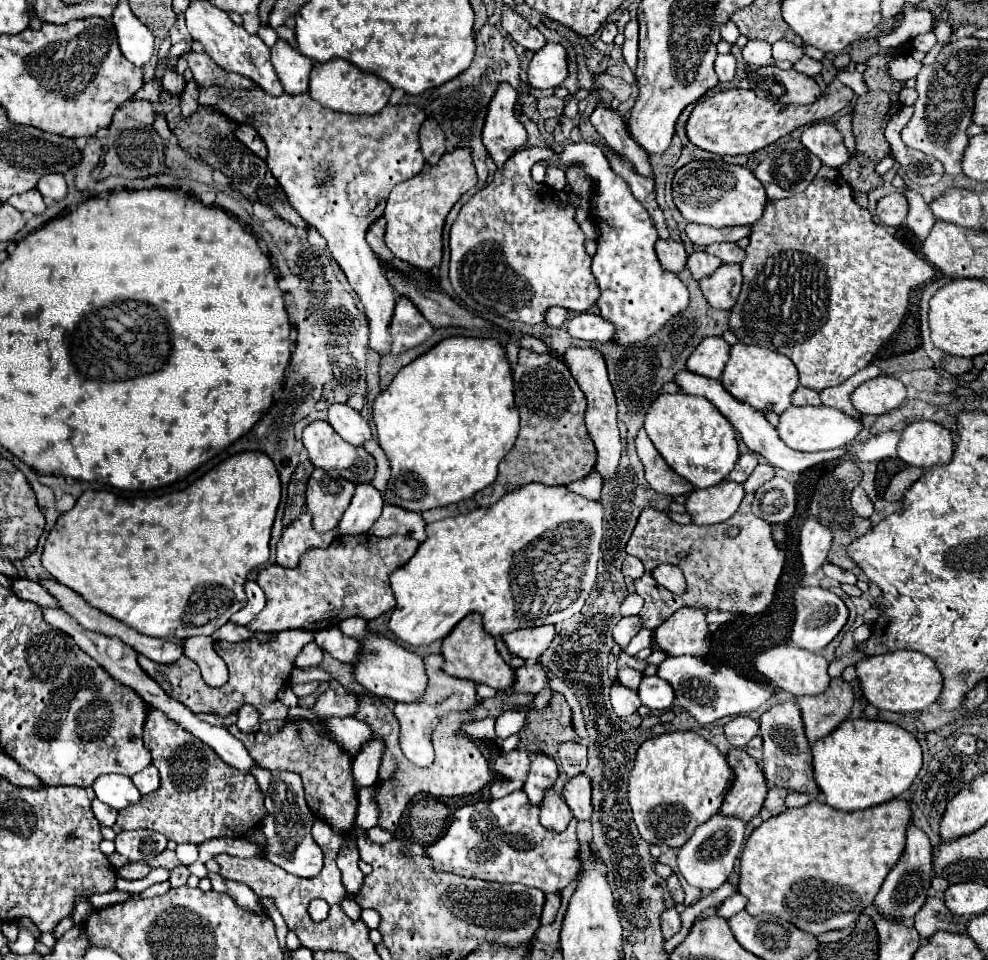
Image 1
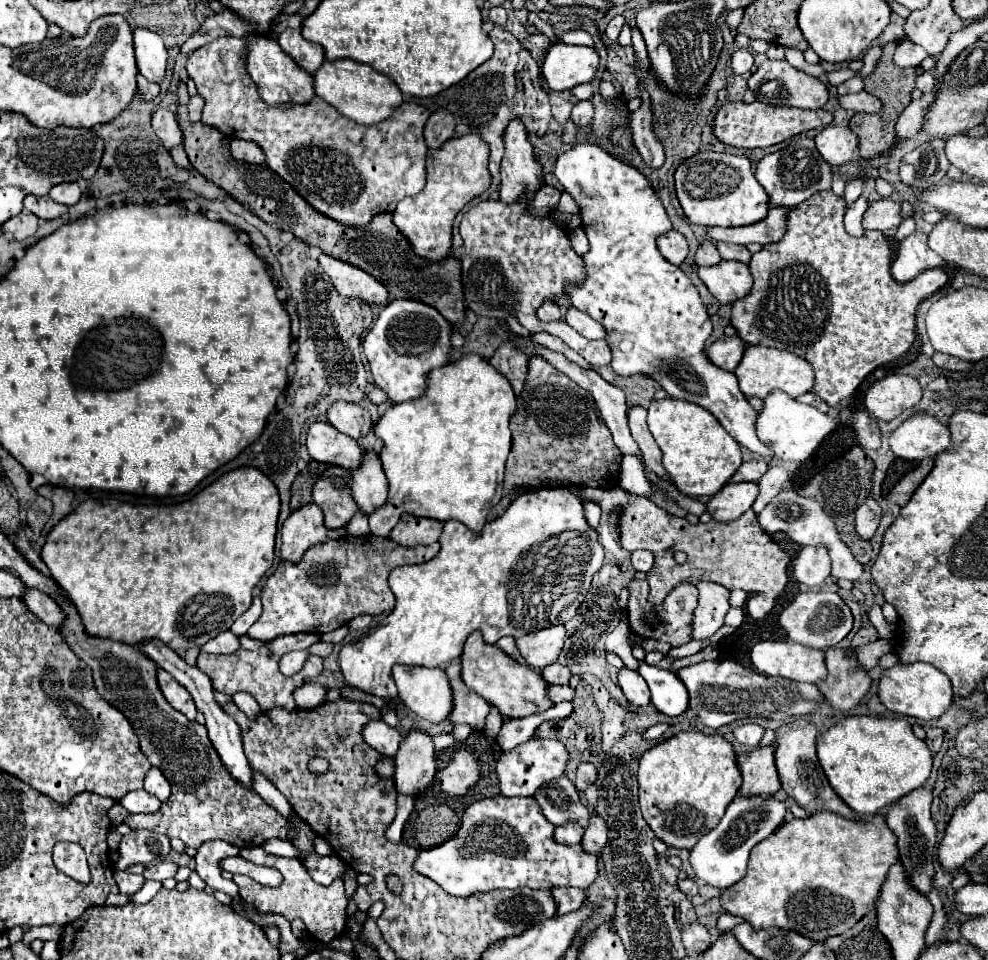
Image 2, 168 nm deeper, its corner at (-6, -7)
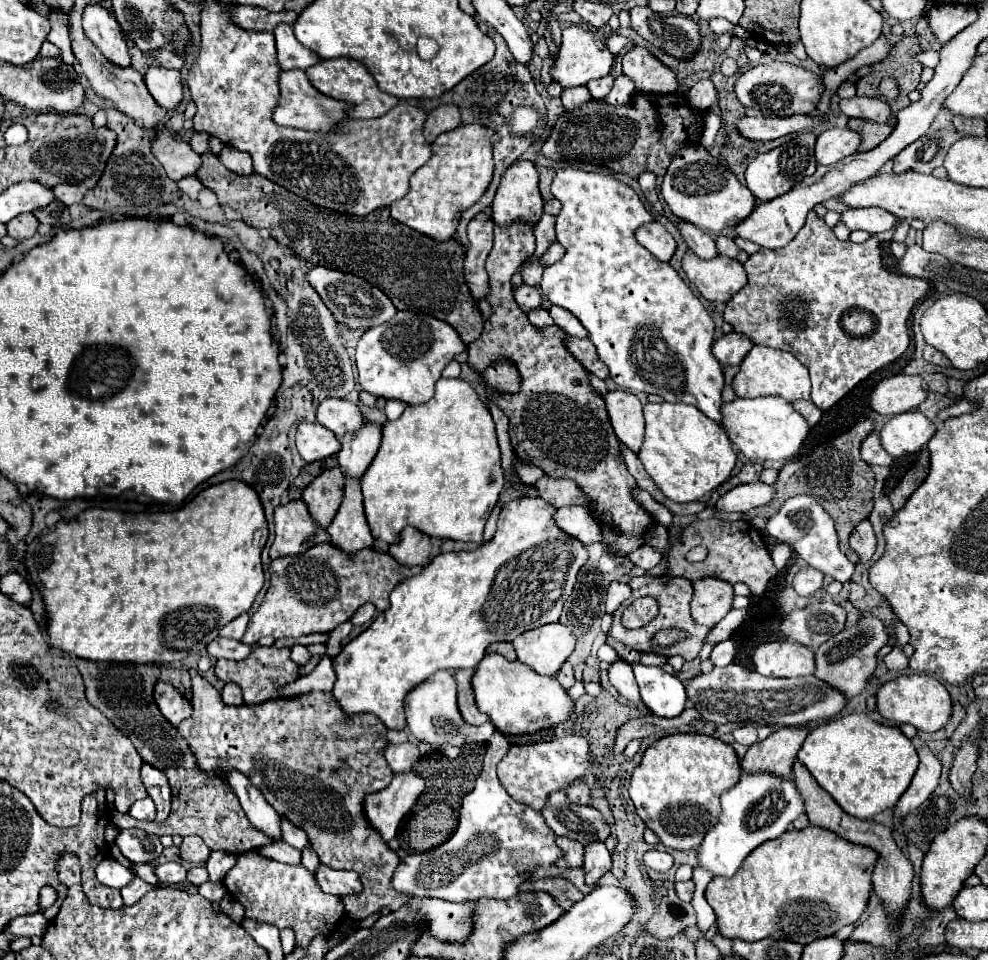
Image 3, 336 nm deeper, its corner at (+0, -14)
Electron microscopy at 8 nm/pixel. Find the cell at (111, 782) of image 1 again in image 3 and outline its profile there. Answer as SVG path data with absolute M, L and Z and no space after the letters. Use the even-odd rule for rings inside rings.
M145 797L143 801L137 801L133 807L131 807L131 811L129 811L129 815L131 817L135 817L135 819L143 819L143 821L153 821L155 819L155 803L153 803L153 799L151 797Z

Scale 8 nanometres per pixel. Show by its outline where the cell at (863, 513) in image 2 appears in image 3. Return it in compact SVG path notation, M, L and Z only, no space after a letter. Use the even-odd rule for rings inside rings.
M865 519L861 521L855 531L851 533L851 547L857 551L859 555L859 563L869 563L871 555L875 553L875 547L877 547L877 539L875 539L875 533L873 533L873 527L871 523Z

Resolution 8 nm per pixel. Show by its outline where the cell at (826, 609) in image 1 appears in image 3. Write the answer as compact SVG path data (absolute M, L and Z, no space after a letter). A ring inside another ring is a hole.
M813 603L783 617L781 633L809 649L817 649L845 627L845 609L835 603Z

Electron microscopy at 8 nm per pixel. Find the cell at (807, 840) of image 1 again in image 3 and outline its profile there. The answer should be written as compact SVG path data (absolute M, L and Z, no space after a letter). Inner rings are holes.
M809 825L807 829L793 829L779 839L767 841L751 853L743 867L731 879L711 879L705 889L705 899L717 915L717 927L723 937L759 941L759 939L785 939L795 943L811 943L815 939L837 933L841 927L855 923L867 907L871 895L871 871L877 861L877 853L849 843L827 829Z

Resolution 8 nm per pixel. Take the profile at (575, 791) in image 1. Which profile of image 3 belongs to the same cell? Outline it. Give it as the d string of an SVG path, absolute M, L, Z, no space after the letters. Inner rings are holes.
M591 843L585 847L585 881L587 885L595 887L597 881L611 869L611 853L607 851L607 847L603 843Z

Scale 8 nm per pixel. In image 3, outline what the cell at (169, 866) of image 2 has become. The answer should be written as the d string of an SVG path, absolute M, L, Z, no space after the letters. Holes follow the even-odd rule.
M169 861L169 863L163 863L163 865L157 865L155 869L157 877L169 885L177 885L181 881L185 881L187 877L187 869L181 865L181 863L175 863L175 861Z

